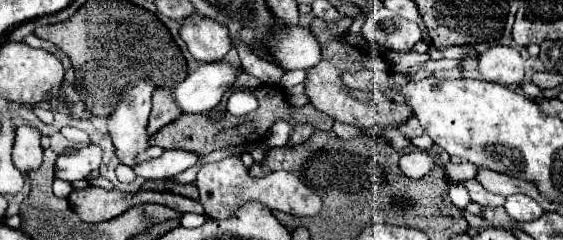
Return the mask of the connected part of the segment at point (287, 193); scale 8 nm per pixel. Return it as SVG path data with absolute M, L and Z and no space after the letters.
M229 156L219 162L205 164L199 170L195 184L199 188L199 202L205 208L205 216L215 220L229 218L231 212L235 212L239 206L243 206L249 200L259 200L267 204L271 210L279 210L295 216L315 216L321 210L321 198L311 188L307 188L295 174L279 170L263 178L253 178L249 174L249 168L245 168L239 156Z

